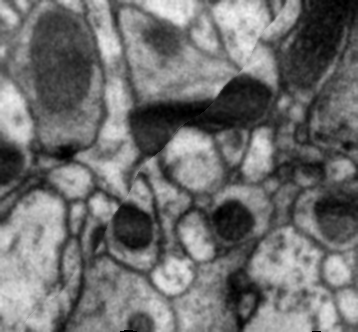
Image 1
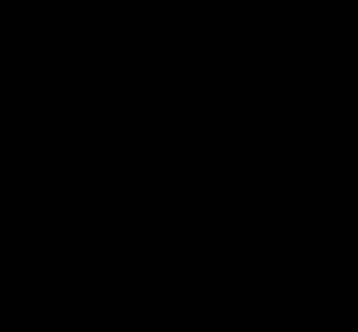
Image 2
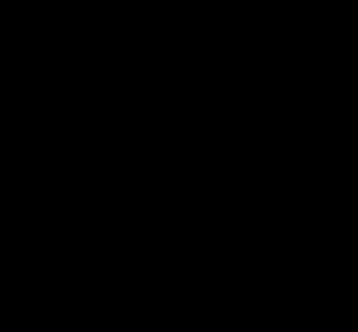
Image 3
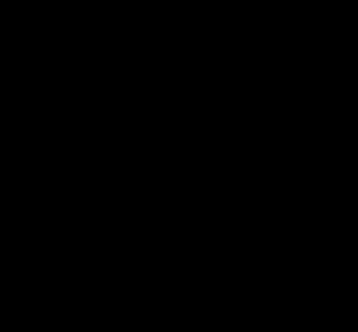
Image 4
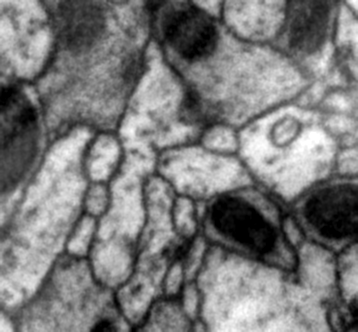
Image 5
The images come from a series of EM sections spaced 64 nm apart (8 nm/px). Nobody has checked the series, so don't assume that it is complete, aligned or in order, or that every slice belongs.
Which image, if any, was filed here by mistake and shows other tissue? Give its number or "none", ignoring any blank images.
none

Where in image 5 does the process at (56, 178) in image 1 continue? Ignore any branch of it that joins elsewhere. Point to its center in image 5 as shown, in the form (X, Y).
(104, 153)

